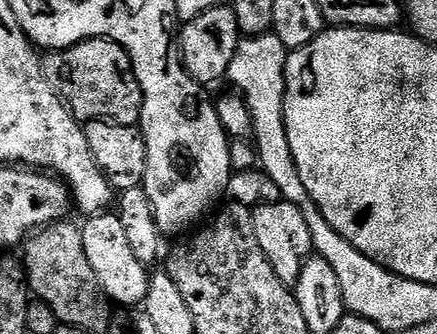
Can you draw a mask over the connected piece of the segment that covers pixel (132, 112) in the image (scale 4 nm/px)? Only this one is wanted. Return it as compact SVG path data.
M84 39L62 51L49 51L44 56L45 76L78 123L107 121L128 127L137 127L141 122L143 93L131 65L131 57L110 39Z

